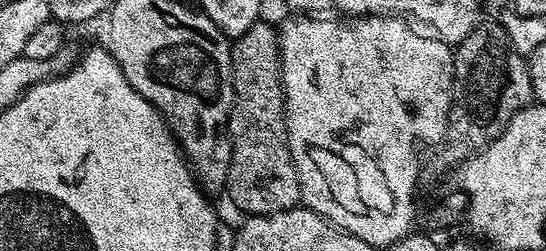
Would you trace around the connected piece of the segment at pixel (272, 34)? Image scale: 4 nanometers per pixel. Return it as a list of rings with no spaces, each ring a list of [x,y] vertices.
[[[259,19],[244,35],[233,38],[230,47],[230,78],[234,88],[234,105],[230,108],[230,123],[228,132],[230,135],[230,166],[226,176],[225,196],[230,196],[230,201],[238,209],[243,209],[243,214],[251,217],[267,217],[273,213],[283,213],[289,209],[295,208],[299,204],[300,194],[298,192],[298,172],[294,166],[294,160],[290,154],[290,144],[288,143],[288,131],[286,130],[286,96],[282,93],[282,60],[278,50],[278,31],[272,24],[269,25],[266,19]]]

